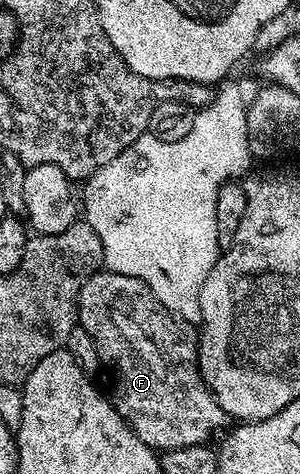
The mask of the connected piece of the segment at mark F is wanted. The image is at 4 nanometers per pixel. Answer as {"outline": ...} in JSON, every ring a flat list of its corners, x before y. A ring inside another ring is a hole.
{"outline":[[96,271,83,282,83,288,79,290,77,323,85,329,85,333,89,333,89,337,95,339,100,364,111,370,111,379,115,382,115,408,137,433,137,437,145,441,145,445,159,453,185,449,198,443,207,445,215,434,218,436,228,426,229,417,225,409,221,409,199,372,199,331,196,324,165,309,145,281,137,281,137,277,125,277,116,271]]}

